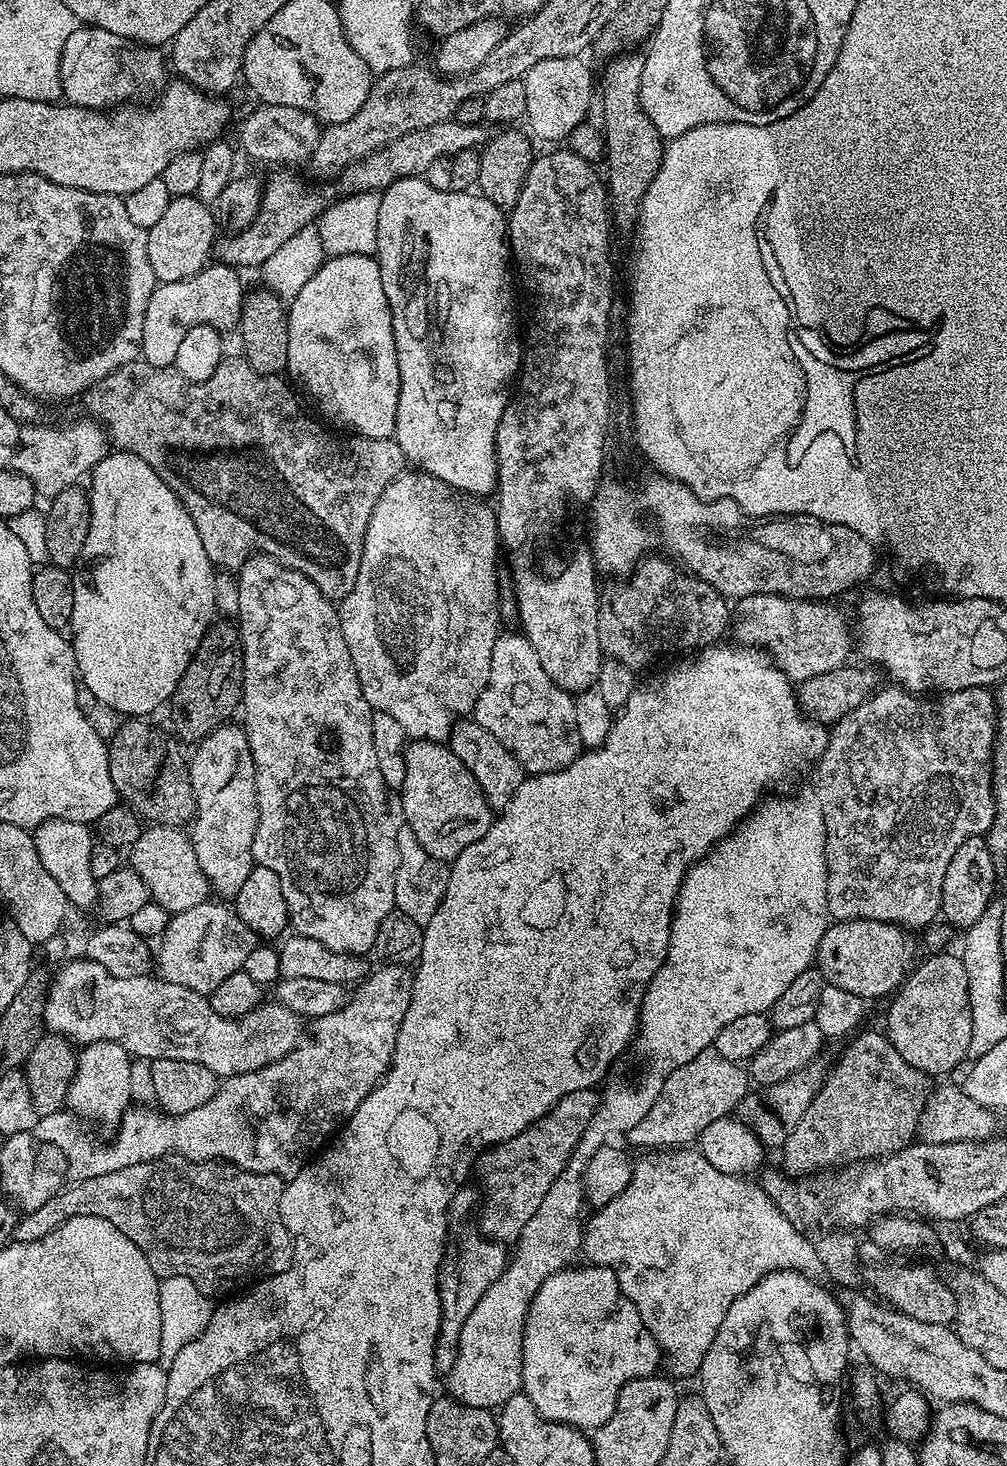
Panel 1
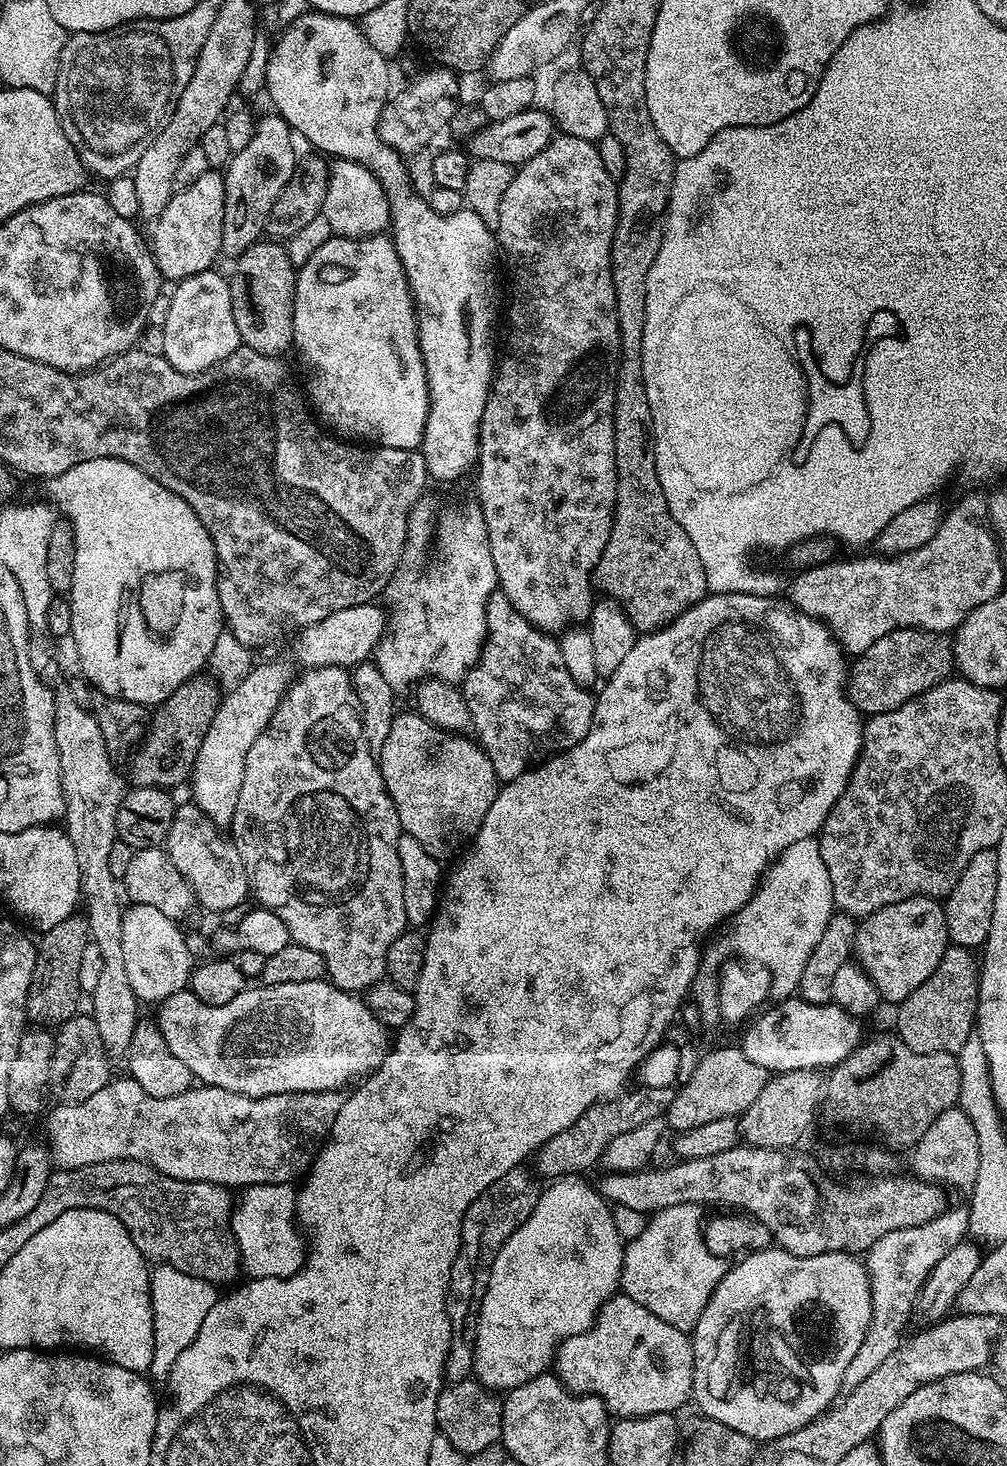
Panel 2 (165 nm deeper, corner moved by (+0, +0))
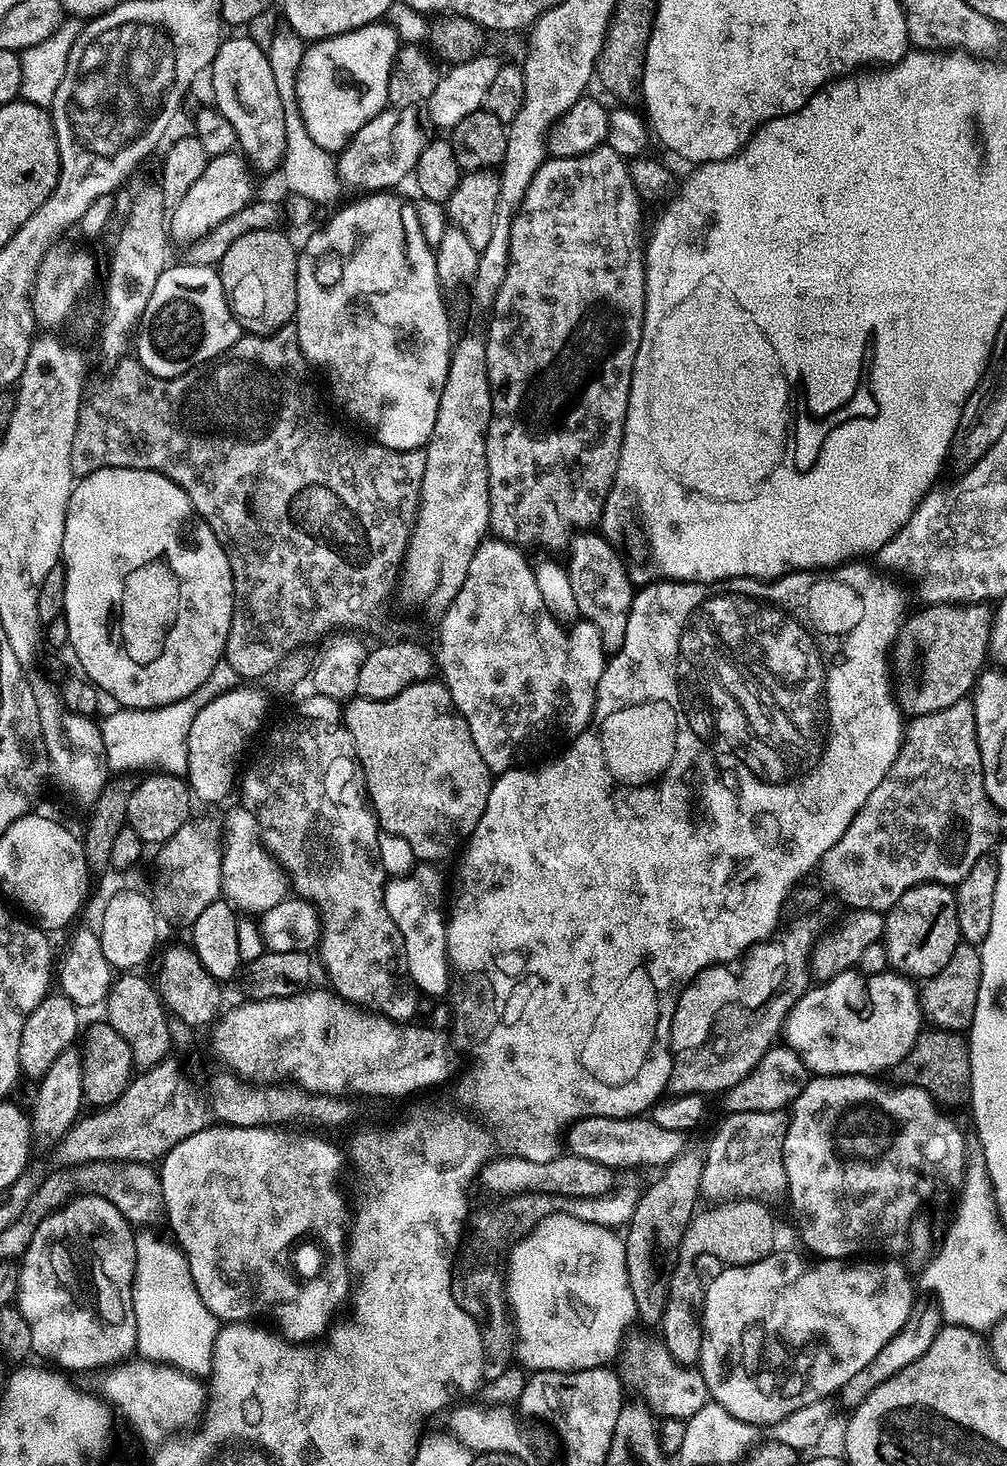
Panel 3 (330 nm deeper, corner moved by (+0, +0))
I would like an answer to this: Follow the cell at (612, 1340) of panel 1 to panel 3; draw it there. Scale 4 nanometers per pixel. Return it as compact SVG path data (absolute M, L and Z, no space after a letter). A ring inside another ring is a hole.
M640 1332L634 1333L633 1336L631 1334L625 1335L618 1351L618 1364L619 1362L618 1375L620 1383L624 1385L629 1393L637 1392L641 1396L637 1397L657 1417L685 1421L694 1414L698 1414L698 1410L702 1410L702 1406L709 1403L708 1387L699 1370L687 1364L678 1363L660 1338L651 1340L650 1337L643 1336Z

